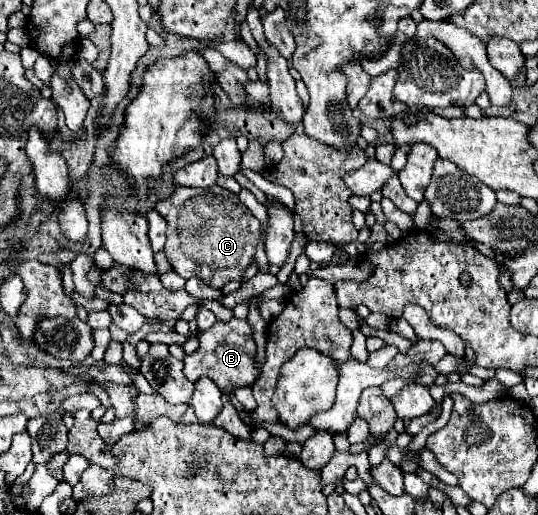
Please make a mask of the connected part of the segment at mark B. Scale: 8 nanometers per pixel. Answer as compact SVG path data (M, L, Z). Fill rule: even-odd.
M231 319L229 323L221 323L217 321L211 329L203 331L199 337L199 351L195 351L193 355L185 355L183 363L183 373L187 375L187 379L197 381L199 377L209 377L217 383L217 387L221 391L233 391L237 387L249 387L255 383L255 379L259 377L259 369L255 369L255 343L251 339L251 327L247 325L247 321L243 319Z

